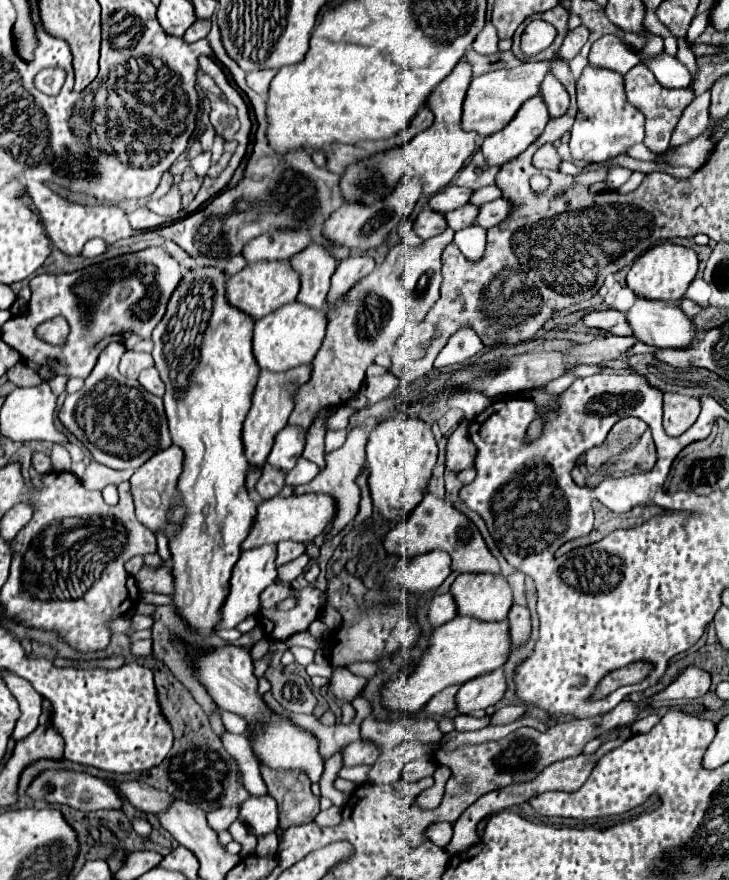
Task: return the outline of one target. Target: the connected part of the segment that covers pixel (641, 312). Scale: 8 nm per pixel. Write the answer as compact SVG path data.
M637 296L635 304L627 312L627 324L631 326L633 336L637 340L651 344L651 346L659 346L659 348L685 348L695 340L693 338L693 332L695 332L693 322L673 302L643 300L641 296Z

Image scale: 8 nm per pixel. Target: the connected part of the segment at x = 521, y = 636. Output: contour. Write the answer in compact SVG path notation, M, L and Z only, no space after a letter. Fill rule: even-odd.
M513 602L507 618L509 618L509 626L511 626L511 640L513 640L513 644L525 642L529 638L529 630L531 630L529 610L519 606L517 602Z

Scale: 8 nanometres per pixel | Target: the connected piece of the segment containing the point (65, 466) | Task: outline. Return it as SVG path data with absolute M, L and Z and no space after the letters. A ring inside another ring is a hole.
M53 446L51 462L53 462L53 470L55 470L55 472L67 472L67 470L71 468L71 464L69 464L69 454L67 454L67 450L61 448L61 446Z

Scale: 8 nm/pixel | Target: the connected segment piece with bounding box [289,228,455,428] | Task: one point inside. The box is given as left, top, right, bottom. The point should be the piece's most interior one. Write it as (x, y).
(403, 289)

